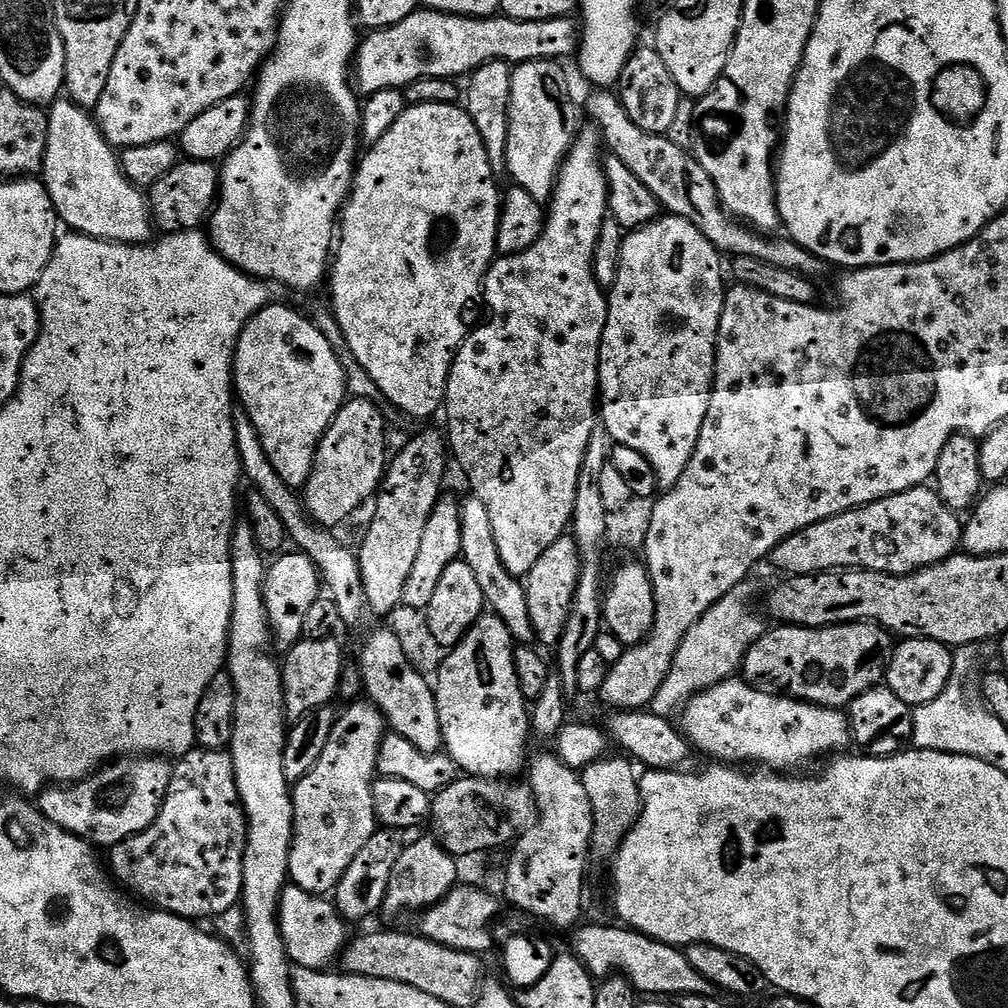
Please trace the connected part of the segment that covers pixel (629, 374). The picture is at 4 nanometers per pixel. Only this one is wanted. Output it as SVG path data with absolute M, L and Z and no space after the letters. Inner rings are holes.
M671 214L661 215L654 222L646 226L629 231L624 238L622 258L618 266L618 278L614 286L607 293L608 317L600 343L600 386L598 389L598 416L602 427L608 434L609 441L630 446L630 450L638 450L650 466L654 466L657 485L661 489L673 488L682 478L686 466L694 458L694 450L698 446L698 438L702 434L702 422L706 422L706 414L710 410L712 397L712 382L716 370L716 335L720 329L720 319L724 313L724 276L720 273L721 253L717 252L711 242L686 218Z

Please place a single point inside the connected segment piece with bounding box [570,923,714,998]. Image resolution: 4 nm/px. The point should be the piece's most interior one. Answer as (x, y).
(658, 969)

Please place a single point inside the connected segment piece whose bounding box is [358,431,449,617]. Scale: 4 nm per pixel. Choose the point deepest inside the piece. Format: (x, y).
(410, 489)

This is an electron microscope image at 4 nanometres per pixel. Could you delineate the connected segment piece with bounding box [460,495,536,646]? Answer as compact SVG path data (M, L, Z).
M469 495L460 505L462 514L462 550L461 557L470 566L478 586L482 586L485 605L491 615L497 616L510 630L513 641L528 646L536 640L536 631L530 622L530 606L526 606L526 590L517 577L506 570L502 564L502 554L498 554L498 542L494 542L494 526L490 526L490 514L486 506L476 496Z

